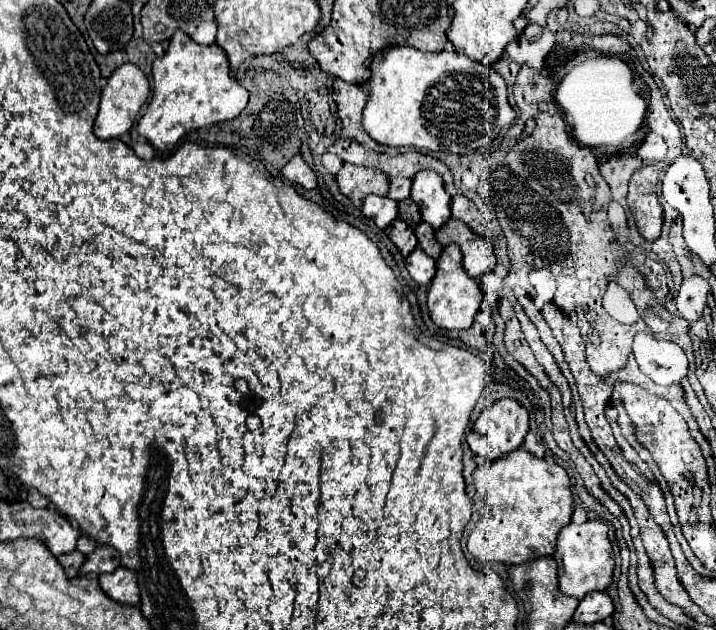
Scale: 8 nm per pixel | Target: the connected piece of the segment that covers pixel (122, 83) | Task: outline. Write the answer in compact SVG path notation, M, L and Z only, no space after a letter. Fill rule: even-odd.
M130 63L120 65L110 77L108 83L102 87L102 101L100 101L100 111L94 121L94 135L98 139L118 139L120 135L128 133L130 127L134 125L134 119L138 117L142 105L146 103L150 93L150 85L146 75Z

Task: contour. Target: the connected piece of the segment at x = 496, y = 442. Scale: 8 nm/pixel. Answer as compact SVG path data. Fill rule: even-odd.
M500 399L482 411L478 421L474 423L474 429L478 435L468 435L468 445L474 451L474 455L484 457L486 461L496 461L500 457L508 455L510 451L516 451L522 445L522 441L530 429L528 411L514 399Z

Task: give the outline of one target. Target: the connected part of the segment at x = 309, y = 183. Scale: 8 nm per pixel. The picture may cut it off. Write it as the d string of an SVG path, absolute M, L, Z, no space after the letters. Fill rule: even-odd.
M302 155L292 157L292 161L288 161L288 165L282 169L282 175L294 183L300 185L304 189L314 189L316 187L316 175L314 171L306 165L306 161L302 159Z

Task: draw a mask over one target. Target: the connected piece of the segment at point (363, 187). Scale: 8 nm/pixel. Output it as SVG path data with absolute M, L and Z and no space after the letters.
M344 163L342 171L336 175L336 183L340 187L340 193L348 199L364 199L370 193L386 195L390 185L384 173L352 163Z

